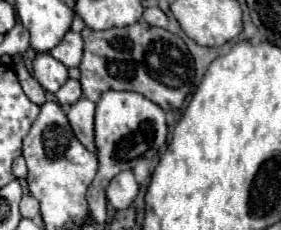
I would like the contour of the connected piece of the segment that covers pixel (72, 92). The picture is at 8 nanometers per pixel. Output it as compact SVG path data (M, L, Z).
M68 80L58 92L56 92L56 98L58 98L58 104L68 108L72 106L72 102L78 102L82 98L82 88L80 88L80 82L78 80Z

